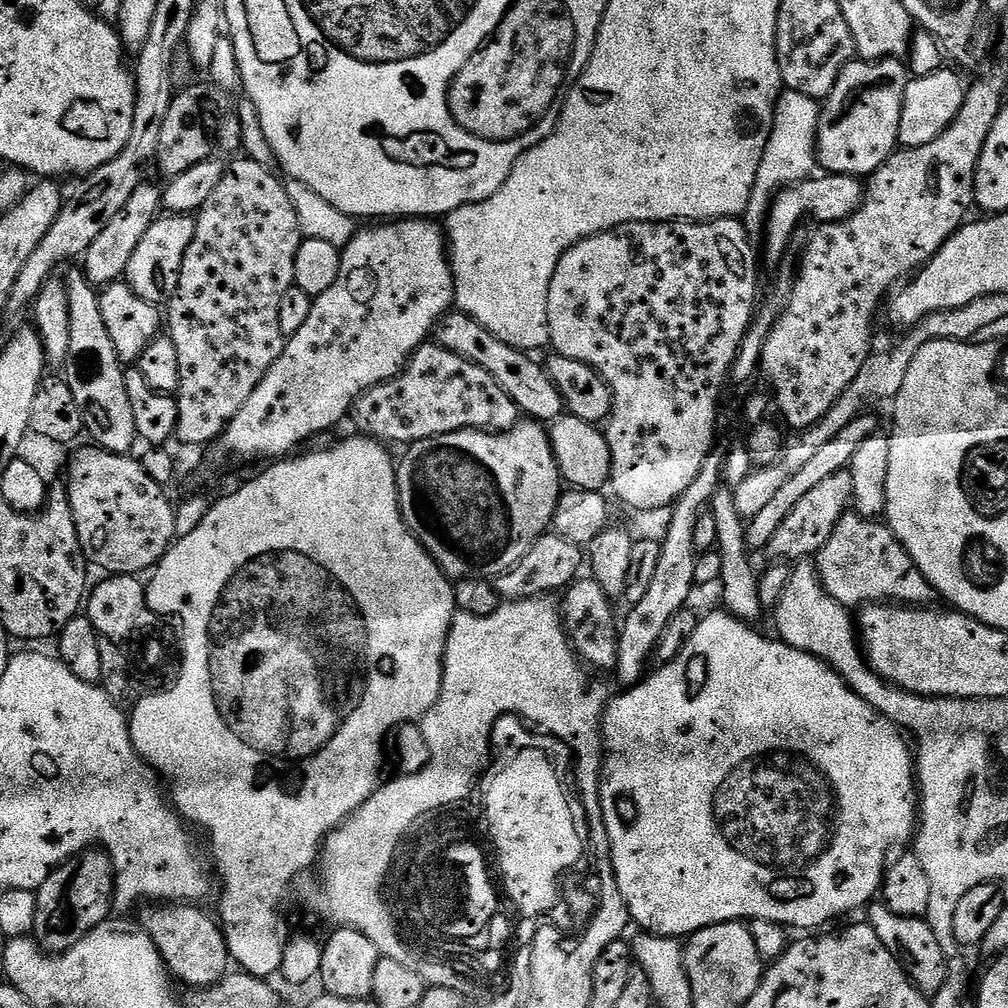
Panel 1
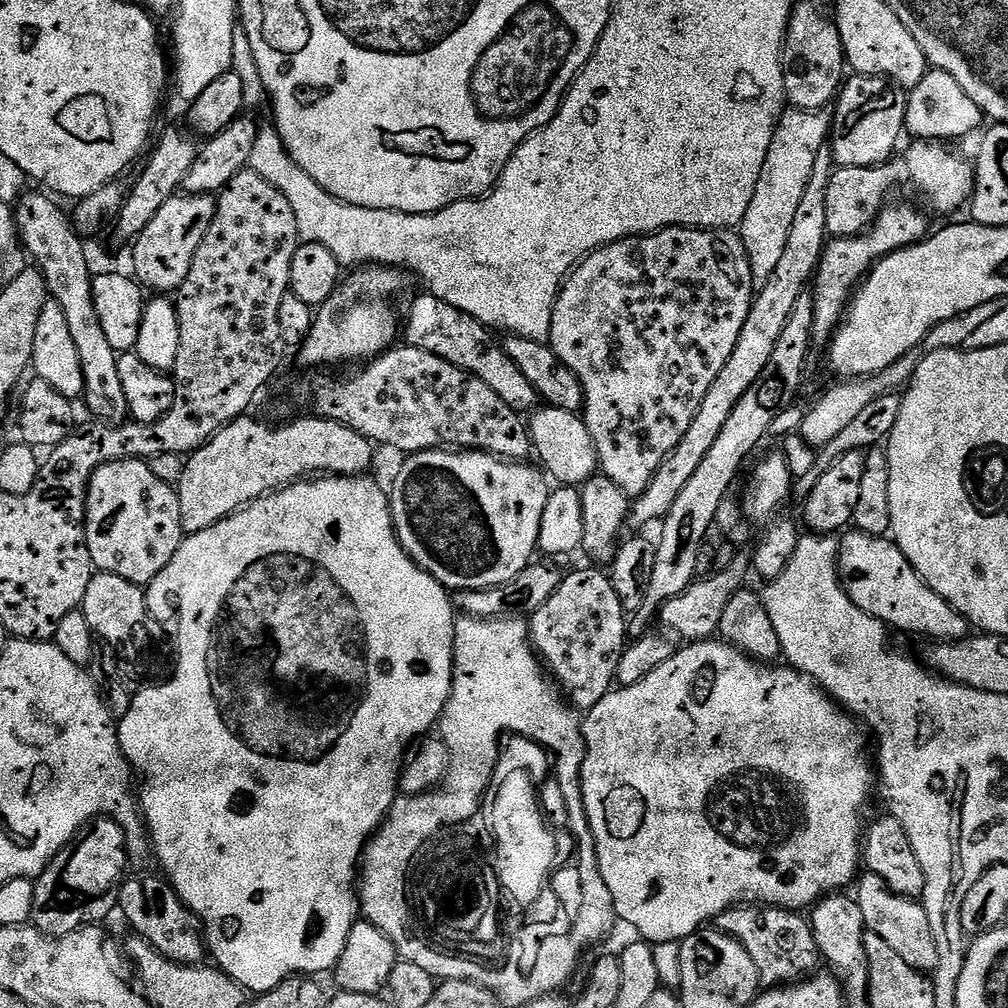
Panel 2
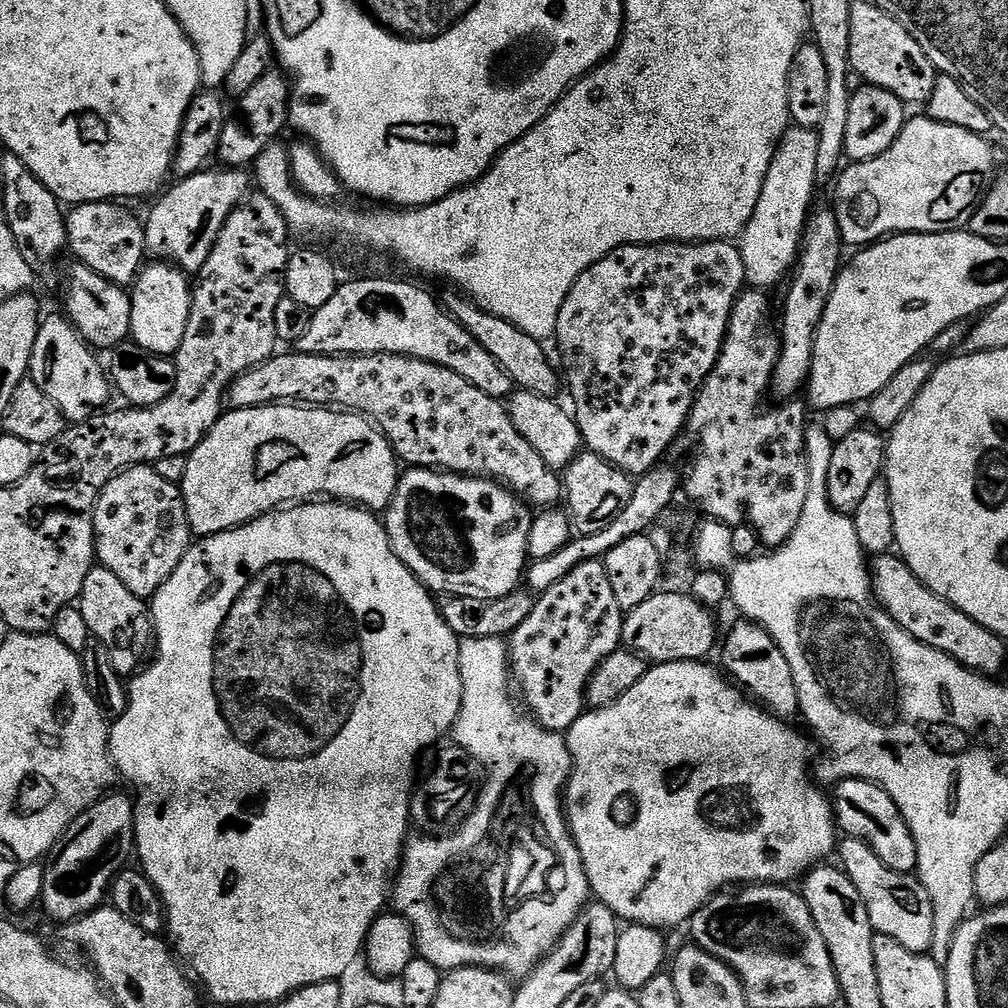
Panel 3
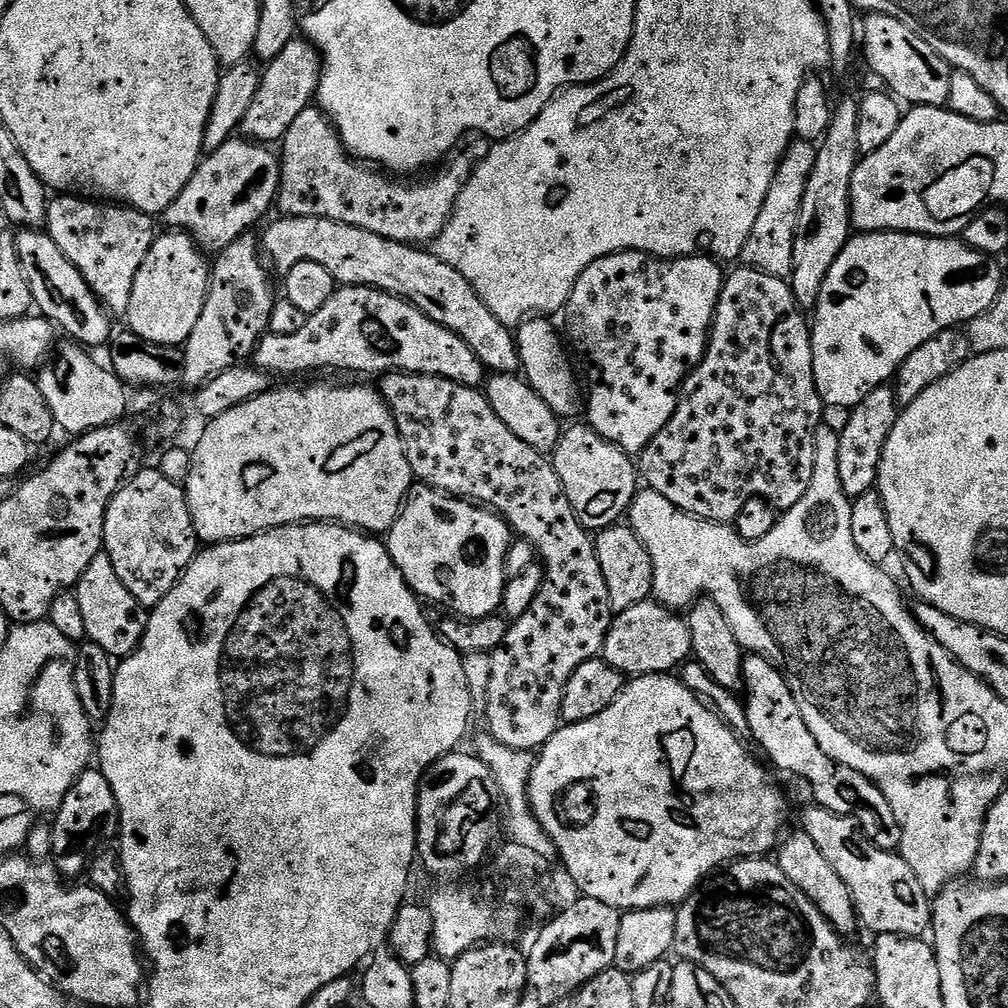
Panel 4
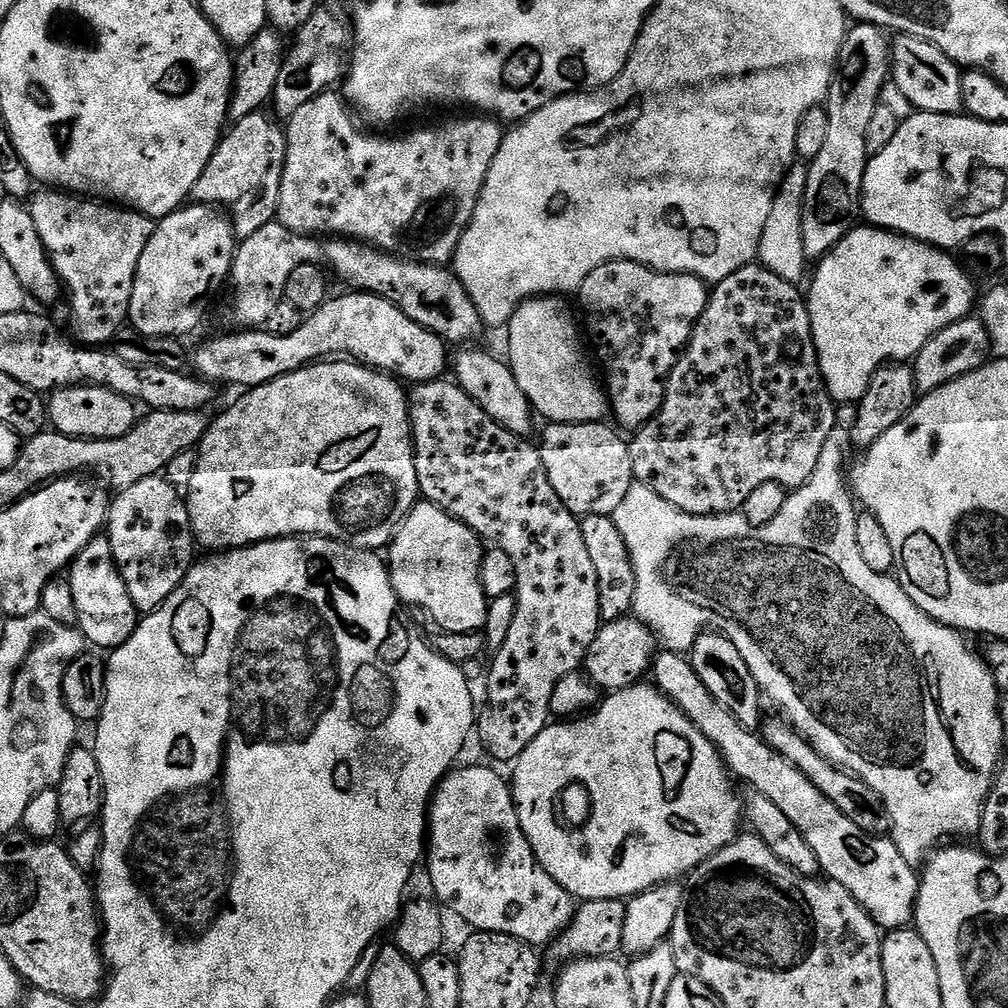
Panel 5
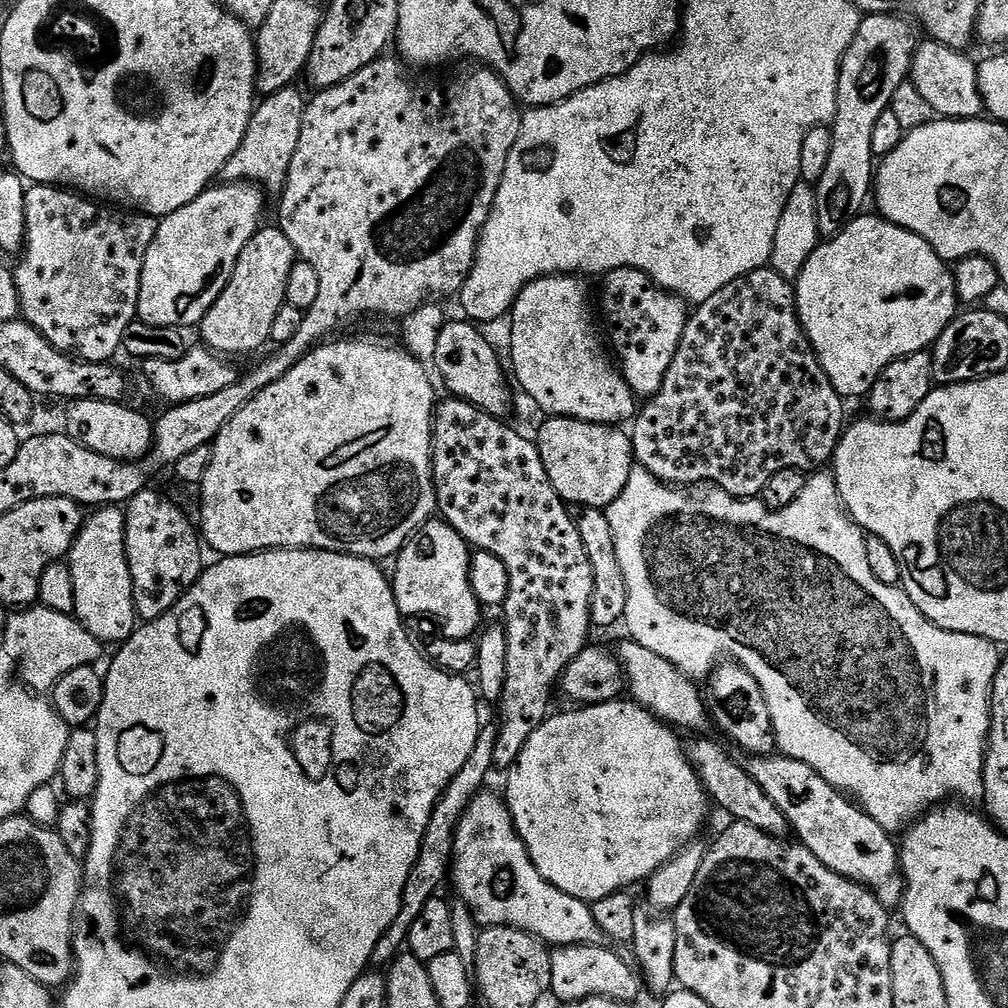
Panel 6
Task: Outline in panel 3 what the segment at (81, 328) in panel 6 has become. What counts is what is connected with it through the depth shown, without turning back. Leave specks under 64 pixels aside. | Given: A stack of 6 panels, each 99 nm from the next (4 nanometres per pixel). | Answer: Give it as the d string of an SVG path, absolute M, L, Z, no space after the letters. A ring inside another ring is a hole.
M116 202L78 204L66 216L68 248L76 255L75 259L102 274L102 278L121 286L131 285L135 281L146 260L144 225L141 217L136 217L128 208L131 207Z

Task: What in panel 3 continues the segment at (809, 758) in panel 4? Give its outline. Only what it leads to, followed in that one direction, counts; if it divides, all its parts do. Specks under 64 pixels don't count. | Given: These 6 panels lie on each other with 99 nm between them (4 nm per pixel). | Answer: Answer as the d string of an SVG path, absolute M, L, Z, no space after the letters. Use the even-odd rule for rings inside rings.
M743 618L737 621L737 624L722 636L725 668L723 671L755 703L763 706L772 715L781 718L789 718L788 716L792 715L795 717L800 710L800 699L794 686L794 674L790 674L790 662L786 662L786 654L778 650L778 644L762 626ZM844 778L841 781L836 788L836 793L831 793L830 796L839 831L849 837L864 840L866 846L890 870L915 873L918 852L914 846L914 838L910 834L910 826L906 826L898 806L890 798L890 794L886 794L884 788L869 780Z

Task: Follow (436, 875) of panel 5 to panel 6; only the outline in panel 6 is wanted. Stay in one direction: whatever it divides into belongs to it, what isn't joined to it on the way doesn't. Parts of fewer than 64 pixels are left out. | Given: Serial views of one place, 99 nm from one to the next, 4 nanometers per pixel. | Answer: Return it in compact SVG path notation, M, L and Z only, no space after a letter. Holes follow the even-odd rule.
M481 790L466 806L461 815L460 821L457 822L456 832L453 834L452 856L450 859L450 884L456 887L456 892L461 901L467 904L472 910L473 916L476 917L477 925L493 928L494 926L506 926L507 928L520 928L524 932L530 932L535 936L539 936L545 944L549 946L567 946L570 944L592 944L595 948L612 948L614 942L606 934L606 930L602 930L602 926L598 926L596 921L596 913L591 903L574 898L570 894L566 894L562 890L558 890L549 880L544 880L542 874L538 874L538 870L534 866L534 862L530 858L530 854L526 850L526 846L522 842L522 838L516 832L516 823L512 820L512 812L508 809L505 797L500 796L496 792L488 792Z

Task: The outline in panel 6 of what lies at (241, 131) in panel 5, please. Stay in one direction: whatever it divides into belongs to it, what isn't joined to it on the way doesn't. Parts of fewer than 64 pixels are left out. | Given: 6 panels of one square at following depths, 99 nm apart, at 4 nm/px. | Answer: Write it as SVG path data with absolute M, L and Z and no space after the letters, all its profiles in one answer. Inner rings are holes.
M299 87L283 88L273 96L265 96L257 103L250 118L250 126L242 138L242 146L234 150L234 158L226 162L222 173L228 182L255 182L265 193L279 194L290 170L290 158L298 150L298 138L302 132L305 97L300 97Z

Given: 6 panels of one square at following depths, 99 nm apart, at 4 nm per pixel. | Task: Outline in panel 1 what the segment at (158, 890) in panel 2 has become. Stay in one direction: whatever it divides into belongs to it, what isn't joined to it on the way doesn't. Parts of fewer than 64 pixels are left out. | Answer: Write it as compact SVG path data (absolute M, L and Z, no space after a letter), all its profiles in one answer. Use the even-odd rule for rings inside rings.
M164 902L159 906L148 906L138 917L138 923L158 946L160 956L169 973L177 981L189 984L189 989L213 988L217 982L229 975L230 957L226 938L219 923L192 902Z

